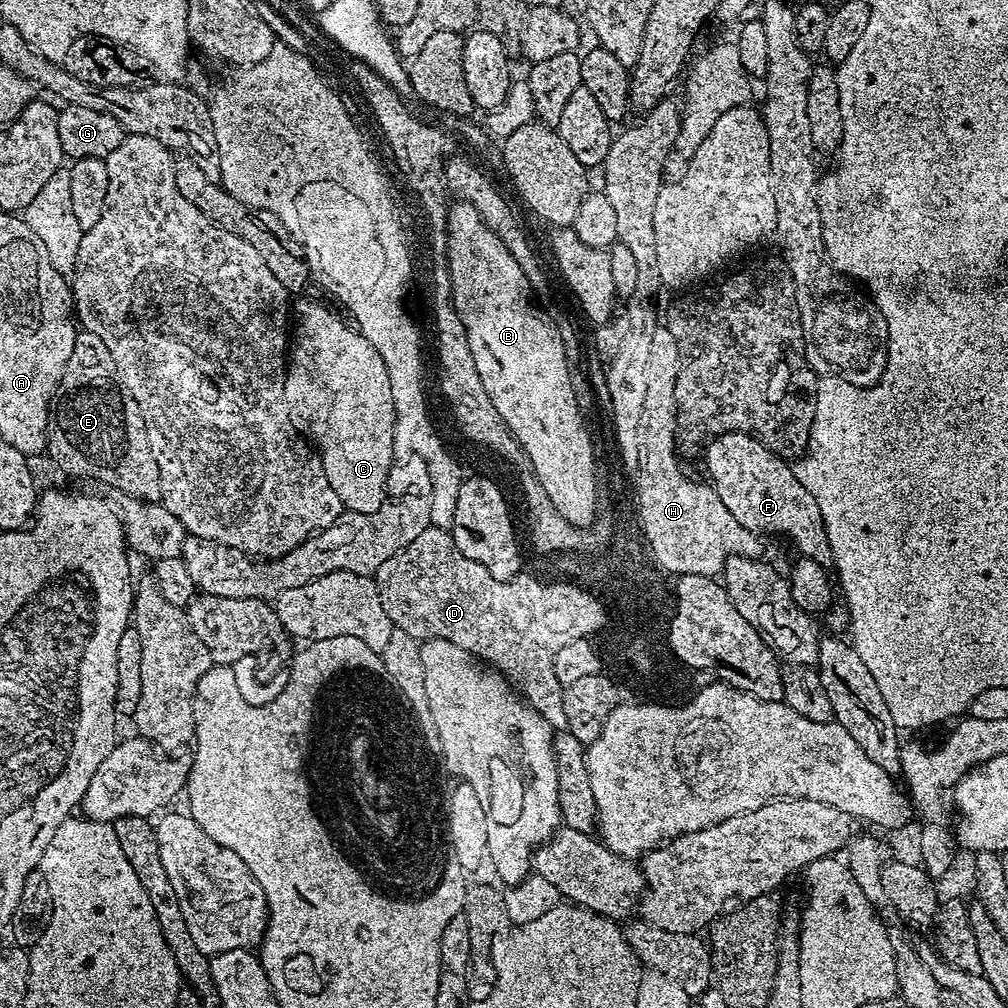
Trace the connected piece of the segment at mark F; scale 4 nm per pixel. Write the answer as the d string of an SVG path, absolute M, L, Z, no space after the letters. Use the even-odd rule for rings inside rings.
M724 432L707 448L704 456L708 463L707 479L720 496L722 506L742 526L757 534L773 532L776 536L785 536L800 551L801 557L821 562L829 559L828 526L818 498L797 478L795 467L785 457L777 456L762 442L741 432Z

